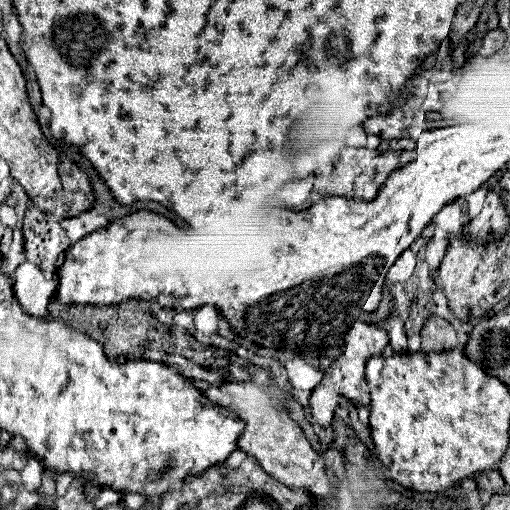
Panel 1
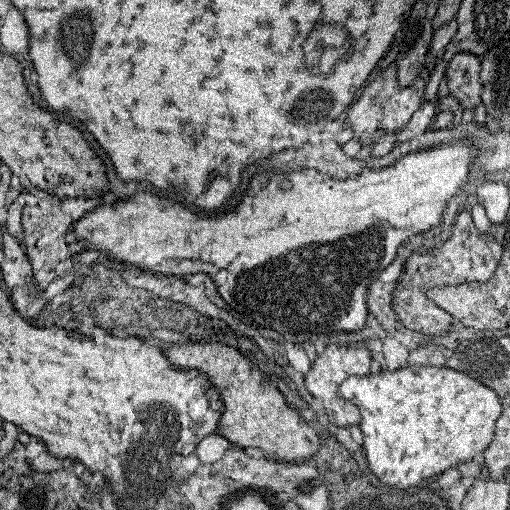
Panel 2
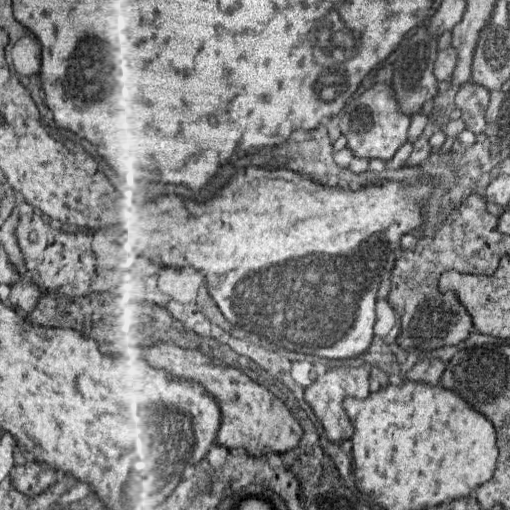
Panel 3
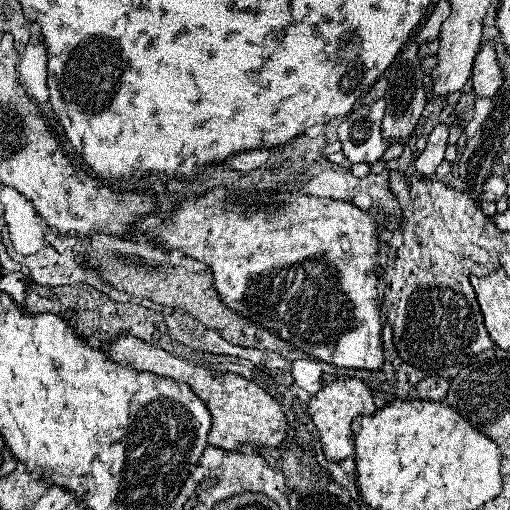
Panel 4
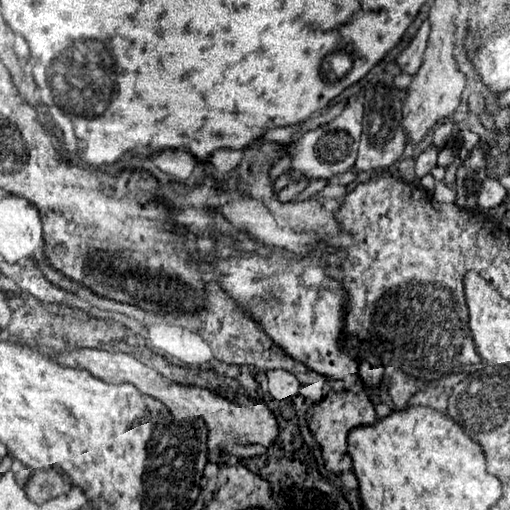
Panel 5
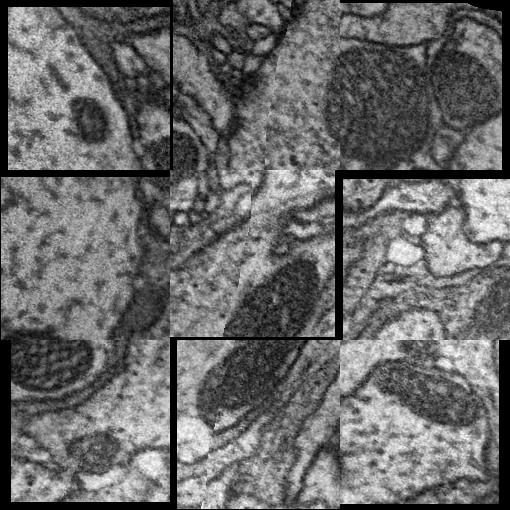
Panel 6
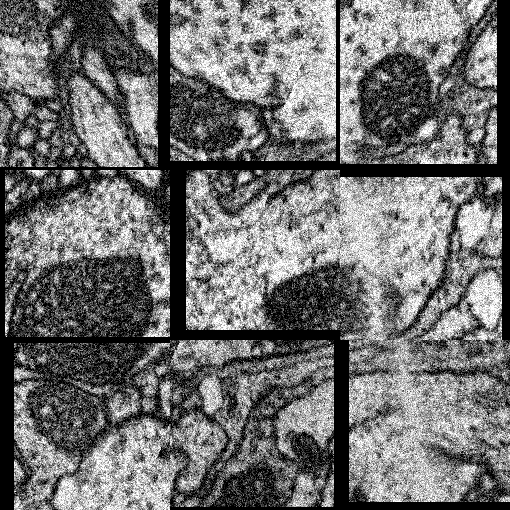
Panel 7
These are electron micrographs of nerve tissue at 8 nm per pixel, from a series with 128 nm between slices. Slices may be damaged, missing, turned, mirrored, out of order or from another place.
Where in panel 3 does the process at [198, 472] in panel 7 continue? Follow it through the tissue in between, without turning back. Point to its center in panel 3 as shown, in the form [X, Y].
[327, 395]

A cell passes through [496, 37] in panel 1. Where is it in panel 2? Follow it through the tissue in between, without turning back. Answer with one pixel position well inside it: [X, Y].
[443, 36]

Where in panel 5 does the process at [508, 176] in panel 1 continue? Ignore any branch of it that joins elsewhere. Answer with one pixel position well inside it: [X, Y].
[492, 195]

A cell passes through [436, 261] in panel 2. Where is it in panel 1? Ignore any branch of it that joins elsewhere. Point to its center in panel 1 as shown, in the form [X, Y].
[491, 222]

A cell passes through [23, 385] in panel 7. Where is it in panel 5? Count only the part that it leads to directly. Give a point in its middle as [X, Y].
[503, 412]

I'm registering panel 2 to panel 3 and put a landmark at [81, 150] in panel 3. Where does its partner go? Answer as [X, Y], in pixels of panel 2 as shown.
[74, 134]

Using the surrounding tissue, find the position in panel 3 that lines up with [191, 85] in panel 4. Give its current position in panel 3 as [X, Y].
[190, 78]

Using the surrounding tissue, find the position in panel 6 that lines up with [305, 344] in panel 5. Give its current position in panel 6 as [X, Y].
[360, 217]

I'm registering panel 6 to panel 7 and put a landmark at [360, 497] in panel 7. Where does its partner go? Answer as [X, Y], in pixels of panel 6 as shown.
[447, 408]

